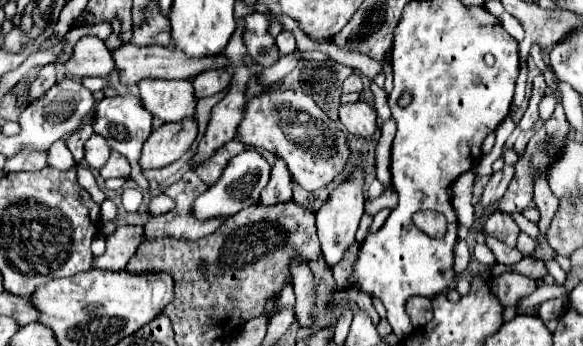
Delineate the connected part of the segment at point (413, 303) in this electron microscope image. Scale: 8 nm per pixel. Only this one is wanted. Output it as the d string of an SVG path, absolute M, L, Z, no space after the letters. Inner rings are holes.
M413 296L407 300L407 314L411 316L411 322L415 328L425 326L431 318L433 318L433 310L431 310L431 300L423 298L423 296Z

